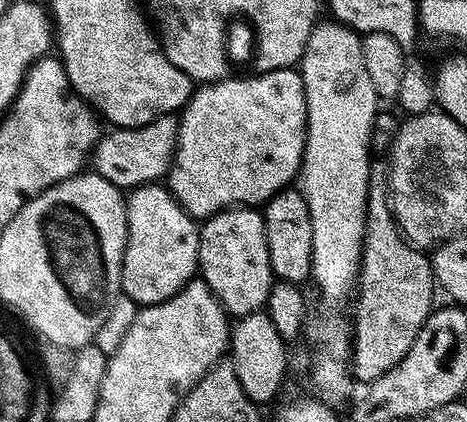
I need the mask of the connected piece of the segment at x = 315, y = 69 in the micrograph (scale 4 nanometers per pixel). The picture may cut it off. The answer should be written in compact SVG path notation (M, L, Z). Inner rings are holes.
M334 18L320 19L316 23L315 28L309 34L309 42L305 46L305 54L301 61L301 75L303 77L303 89L305 90L305 98L307 99L307 145L303 151L303 167L301 169L301 191L307 205L309 206L309 214L313 222L313 262L311 263L311 280L313 284L319 287L319 305L314 305L313 319L310 321L309 327L306 329L306 339L311 339L315 343L315 357L311 360L311 388L316 397L322 400L324 404L339 406L342 400L350 401L351 384L353 385L352 371L349 367L349 349L352 347L352 337L349 335L349 324L343 321L343 307L352 299L353 293L357 288L359 278L359 266L362 258L363 236L366 234L366 204L367 191L369 190L370 170L373 163L373 153L371 151L371 128L375 124L377 115L377 97L373 90L373 82L369 82L369 73L365 71L365 61L361 55L361 36L360 33L354 32L349 26L340 24Z

